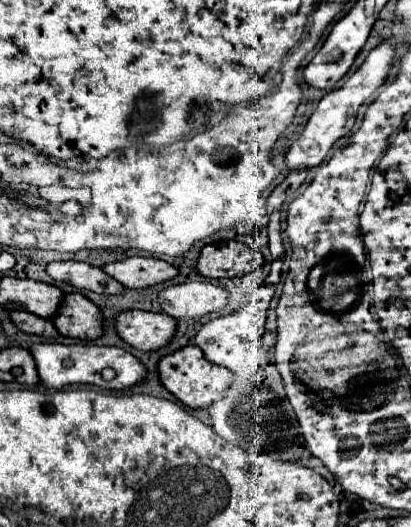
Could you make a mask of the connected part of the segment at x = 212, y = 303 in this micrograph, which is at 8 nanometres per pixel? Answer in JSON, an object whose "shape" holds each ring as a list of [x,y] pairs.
{"shape":[[[192,281],[166,287],[158,293],[162,311],[174,319],[198,319],[226,307],[228,291],[208,281]]]}

